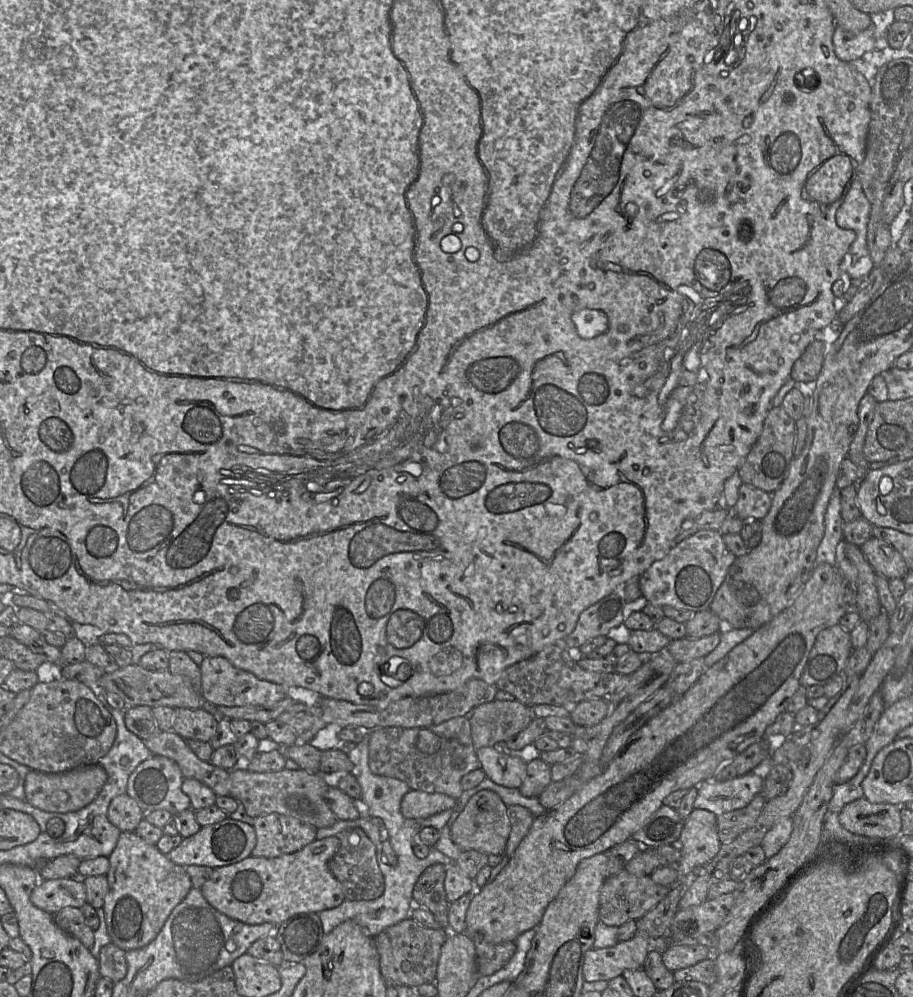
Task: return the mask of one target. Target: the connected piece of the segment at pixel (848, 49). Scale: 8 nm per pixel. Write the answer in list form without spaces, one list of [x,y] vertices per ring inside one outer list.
[[[873,22],[867,29],[855,35],[836,26],[833,34],[835,53],[841,60],[851,62],[862,57],[866,52],[883,49],[889,45],[888,41],[877,40],[876,30],[877,26]]]

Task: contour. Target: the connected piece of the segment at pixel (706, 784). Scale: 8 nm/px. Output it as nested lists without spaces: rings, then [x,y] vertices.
[[[766,758],[753,773],[748,773],[731,780],[706,780],[696,788],[698,791],[694,808],[703,809],[721,815],[726,812],[746,807],[752,799],[762,793],[764,779],[773,766],[772,759]]]

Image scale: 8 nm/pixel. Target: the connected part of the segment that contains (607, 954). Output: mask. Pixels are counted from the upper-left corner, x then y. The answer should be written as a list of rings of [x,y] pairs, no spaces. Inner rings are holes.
[[[637,929],[636,935],[630,940],[618,942],[612,947],[590,949],[583,963],[584,980],[610,981],[621,976],[625,970],[643,969],[651,948],[652,940]]]

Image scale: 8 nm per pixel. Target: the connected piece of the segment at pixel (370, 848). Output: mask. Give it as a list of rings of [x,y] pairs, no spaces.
[[[360,828],[347,829],[336,837],[340,846],[330,859],[328,866],[339,882],[346,900],[368,901],[379,898],[385,890],[385,881],[379,867],[377,849],[364,830]]]

